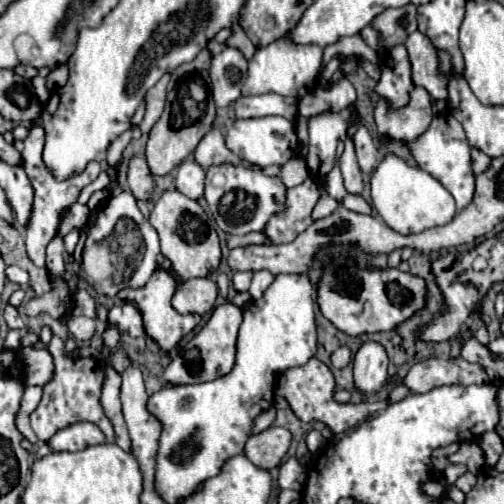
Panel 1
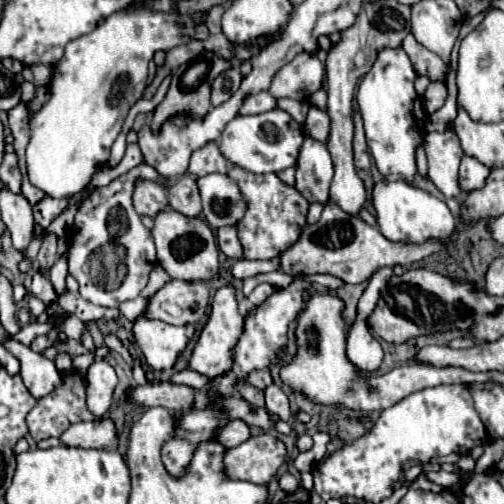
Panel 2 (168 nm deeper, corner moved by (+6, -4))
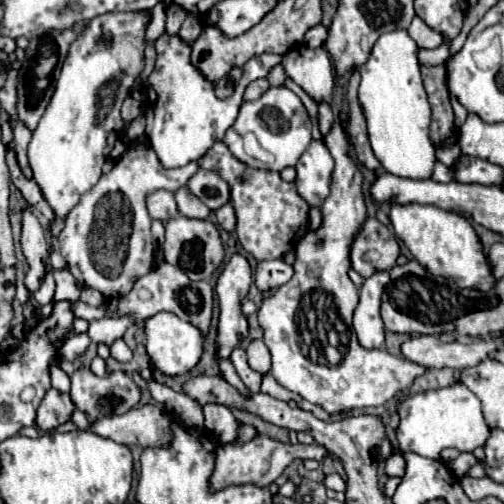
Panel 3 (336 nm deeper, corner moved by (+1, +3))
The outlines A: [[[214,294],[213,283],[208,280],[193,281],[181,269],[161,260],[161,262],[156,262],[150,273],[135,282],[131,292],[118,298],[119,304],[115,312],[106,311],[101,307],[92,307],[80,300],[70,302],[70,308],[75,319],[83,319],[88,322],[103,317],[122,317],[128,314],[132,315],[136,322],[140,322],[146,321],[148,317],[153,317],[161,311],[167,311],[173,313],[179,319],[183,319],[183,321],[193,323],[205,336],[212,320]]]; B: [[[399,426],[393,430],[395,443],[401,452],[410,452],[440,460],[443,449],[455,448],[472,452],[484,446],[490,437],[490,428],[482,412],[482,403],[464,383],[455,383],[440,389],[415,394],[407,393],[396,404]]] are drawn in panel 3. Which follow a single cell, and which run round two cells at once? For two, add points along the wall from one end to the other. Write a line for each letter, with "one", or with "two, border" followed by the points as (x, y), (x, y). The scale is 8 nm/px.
A: one
B: one

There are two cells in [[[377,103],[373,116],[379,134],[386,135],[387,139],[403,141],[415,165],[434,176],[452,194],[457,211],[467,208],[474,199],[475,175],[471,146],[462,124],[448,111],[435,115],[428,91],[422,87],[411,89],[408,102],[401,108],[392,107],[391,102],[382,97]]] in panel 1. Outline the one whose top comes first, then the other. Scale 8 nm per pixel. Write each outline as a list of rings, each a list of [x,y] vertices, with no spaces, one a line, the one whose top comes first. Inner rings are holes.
[[[422,87],[411,89],[408,102],[401,108],[392,107],[391,102],[382,97],[377,103],[373,111],[377,130],[391,140],[416,140],[430,126],[435,115],[428,91]]]
[[[451,113],[434,115],[430,126],[416,140],[403,141],[410,151],[415,165],[431,174],[452,194],[457,211],[464,210],[474,199],[475,175],[472,171],[471,146],[464,127]]]

